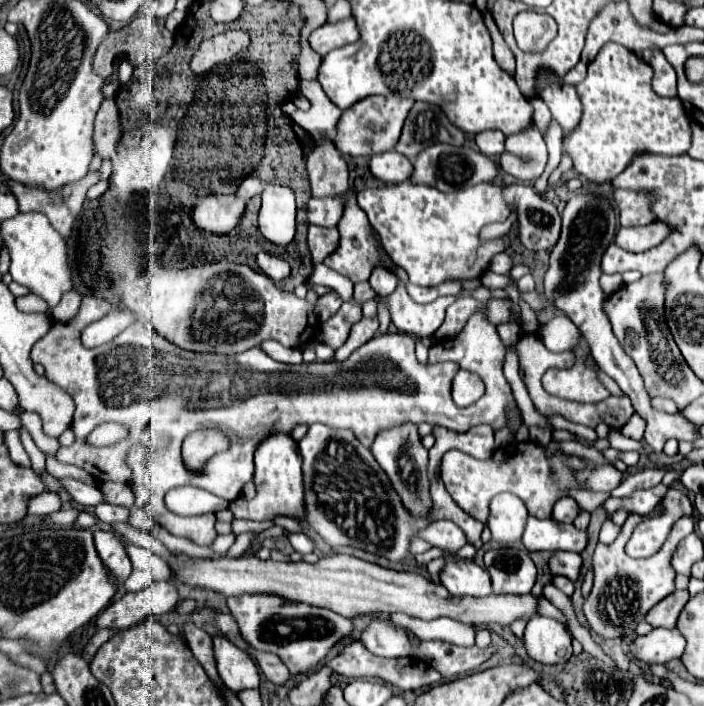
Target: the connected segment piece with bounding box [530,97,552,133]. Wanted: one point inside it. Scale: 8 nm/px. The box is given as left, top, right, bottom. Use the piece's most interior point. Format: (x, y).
(542, 116)

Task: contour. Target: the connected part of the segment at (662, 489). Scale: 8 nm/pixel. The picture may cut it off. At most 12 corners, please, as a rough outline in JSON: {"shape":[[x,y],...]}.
{"shape":[[660,483],[637,490],[626,499],[604,501],[608,513],[624,508],[647,515],[660,503],[668,487]]}

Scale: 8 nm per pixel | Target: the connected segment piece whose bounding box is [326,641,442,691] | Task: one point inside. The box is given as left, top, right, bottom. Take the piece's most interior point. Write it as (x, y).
(354, 660)

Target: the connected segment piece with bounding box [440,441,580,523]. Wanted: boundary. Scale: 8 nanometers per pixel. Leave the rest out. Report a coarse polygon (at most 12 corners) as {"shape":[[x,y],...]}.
{"shape":[[514,441],[478,461],[442,457],[450,497],[486,521],[494,495],[518,495],[550,517],[566,489],[580,487],[534,441]]}

